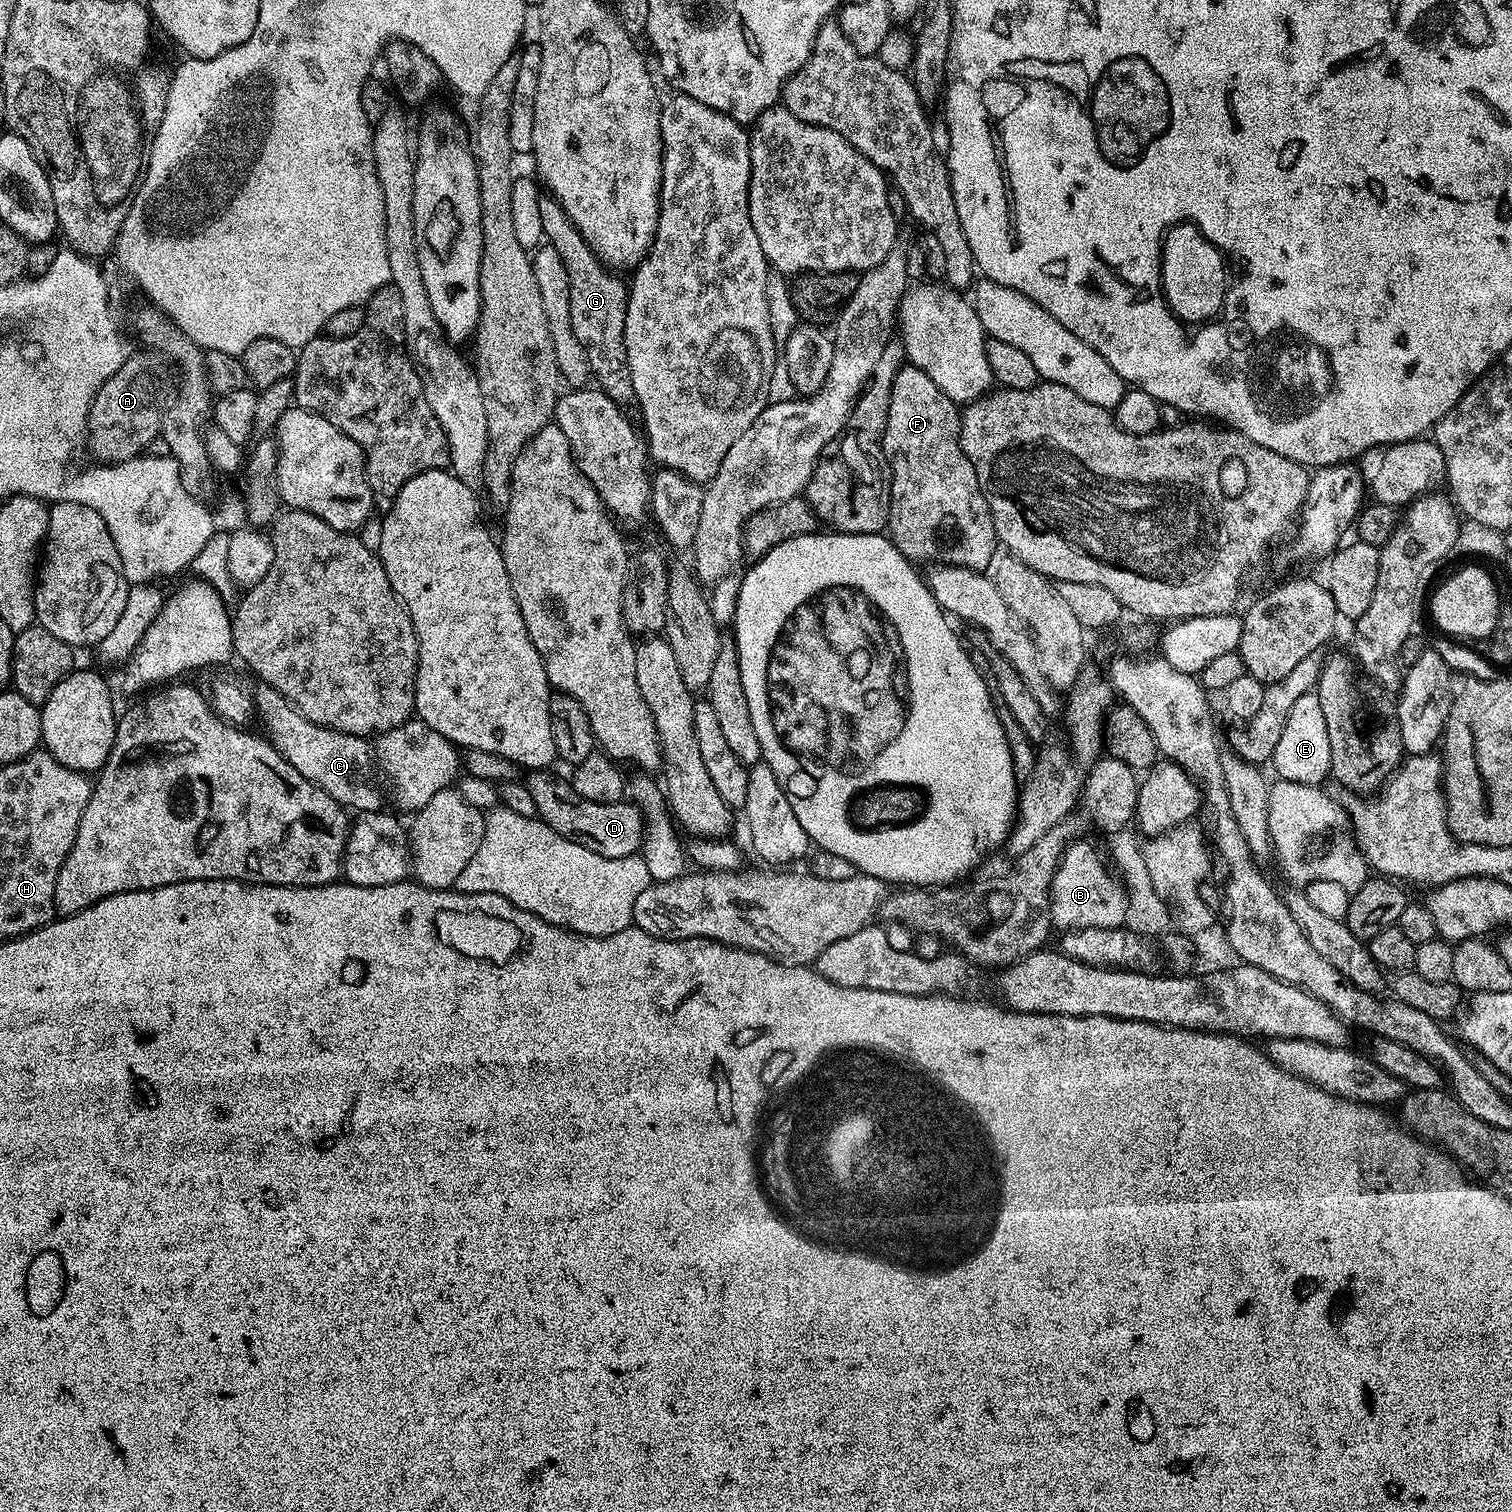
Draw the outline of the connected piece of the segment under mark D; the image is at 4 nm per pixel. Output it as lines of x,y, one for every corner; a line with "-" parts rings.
532,770
526,777
530,798
534,798
536,813
546,826
562,834
562,838
570,838
570,842
578,842
578,846
586,846
586,850
602,854
602,858
626,858
641,851
644,843
645,815
635,804
586,802
586,798
578,795
567,779
559,780
558,777
551,776
552,774
548,770

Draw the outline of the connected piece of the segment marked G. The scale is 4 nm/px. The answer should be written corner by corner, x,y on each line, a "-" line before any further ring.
551,194
541,195
538,211
542,217
544,240
552,243
554,251
560,255
564,263
564,272
568,275
568,324
572,327
572,336
584,347
584,356
588,359
588,368
596,375
595,382
601,392
608,395
614,403
624,410
636,404
634,382
630,378
630,362
626,358
626,342
624,341
624,311
628,305
628,288
619,280
617,273
592,253
592,248
582,238
582,234
570,222
570,218
562,210
562,206

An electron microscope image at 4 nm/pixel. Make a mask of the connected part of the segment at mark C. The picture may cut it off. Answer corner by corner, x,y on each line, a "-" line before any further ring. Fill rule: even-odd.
267,686
257,689
254,692
254,704
259,715
260,712
264,715
264,724
268,727
267,739
284,755
286,762
290,762
290,766
294,766
294,770
302,774
302,778
326,790
330,798
353,813
378,812
385,807
379,786
372,784
374,752
365,737
351,736
333,728
318,726
292,707
286,697
278,694
278,690

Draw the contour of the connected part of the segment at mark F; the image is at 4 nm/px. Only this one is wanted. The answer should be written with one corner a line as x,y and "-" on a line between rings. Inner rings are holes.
909,363
898,370
882,441
892,472
892,501
886,532
898,551
910,561
932,560
928,562
933,565
953,564
959,568
984,570
988,563
993,563
992,555
998,549
998,541
978,474
974,474
974,466
970,466
970,458
966,458
960,445
960,414
957,404
934,386
930,374

